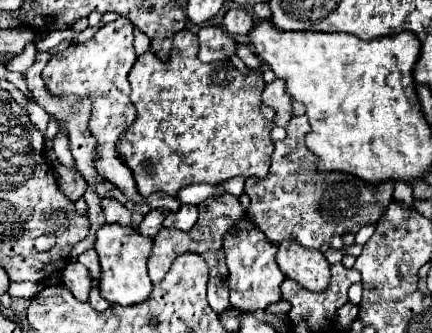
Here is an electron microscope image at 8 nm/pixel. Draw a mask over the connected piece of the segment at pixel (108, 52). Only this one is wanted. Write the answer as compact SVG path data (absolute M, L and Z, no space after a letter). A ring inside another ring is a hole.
M118 18L116 22L110 22L104 28L100 28L88 42L70 44L68 50L54 54L52 60L46 64L46 68L42 70L42 80L46 82L48 90L56 96L74 94L74 96L92 100L88 130L96 138L96 170L104 180L108 180L116 188L120 188L122 194L132 202L138 202L138 204L146 202L150 208L166 206L172 212L176 212L180 208L180 202L174 196L168 196L164 192L156 192L144 200L134 186L132 170L124 164L124 160L116 152L116 142L118 142L120 134L136 118L134 104L128 98L128 94L130 94L128 72L132 70L132 66L136 62L136 50L134 50L132 42L134 42L132 22L128 18Z

